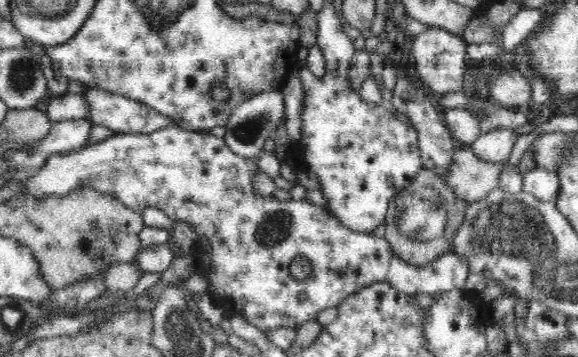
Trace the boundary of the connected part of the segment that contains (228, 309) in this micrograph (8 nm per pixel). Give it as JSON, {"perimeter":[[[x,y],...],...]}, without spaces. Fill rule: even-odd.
{"perimeter":[[[175,124],[167,127],[150,135],[113,136],[79,152],[52,154],[41,169],[30,172],[30,176],[22,182],[21,192],[42,201],[46,196],[62,198],[80,186],[89,186],[97,192],[117,198],[128,209],[140,214],[146,208],[154,207],[164,211],[172,221],[185,222],[198,234],[196,244],[202,248],[202,256],[208,258],[206,278],[211,300],[221,308],[224,315],[242,316],[264,333],[280,326],[300,328],[310,318],[315,318],[320,310],[339,307],[351,294],[376,282],[386,282],[408,296],[438,296],[452,288],[464,289],[470,272],[468,261],[460,253],[450,250],[440,258],[428,262],[426,266],[412,266],[392,250],[384,237],[352,231],[325,208],[309,200],[291,199],[280,202],[273,196],[256,193],[252,176],[258,174],[258,161],[235,154],[222,138],[217,138],[210,132],[184,130]],[[298,256],[307,258],[312,264],[312,272],[303,280],[292,277],[288,271],[290,264]]]}

